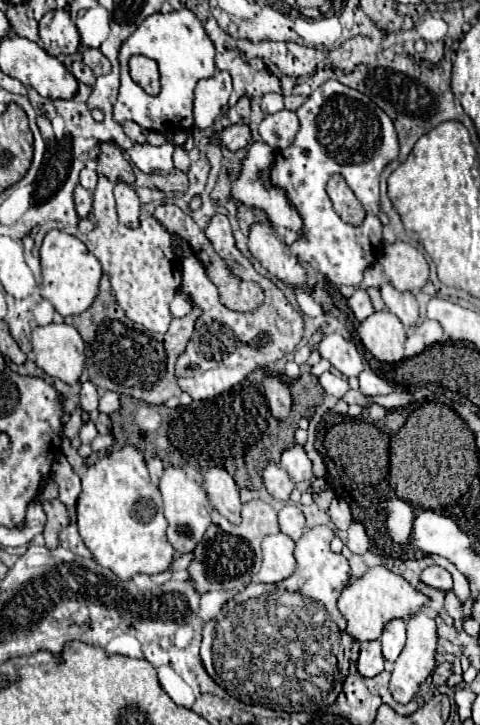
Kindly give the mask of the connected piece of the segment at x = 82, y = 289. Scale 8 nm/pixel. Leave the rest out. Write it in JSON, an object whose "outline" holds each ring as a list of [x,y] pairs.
{"outline":[[[49,231],[41,245],[41,271],[43,285],[41,295],[47,299],[63,317],[83,313],[91,301],[95,301],[99,291],[99,279],[103,275],[99,259],[87,251],[87,247],[73,235],[63,231]]]}

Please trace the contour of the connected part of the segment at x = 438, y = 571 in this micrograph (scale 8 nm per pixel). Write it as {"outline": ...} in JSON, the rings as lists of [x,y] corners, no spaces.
{"outline":[[[431,565],[427,567],[423,573],[421,573],[421,581],[435,587],[435,589],[451,589],[453,587],[453,579],[451,579],[451,573],[443,567],[437,567],[437,565]]]}

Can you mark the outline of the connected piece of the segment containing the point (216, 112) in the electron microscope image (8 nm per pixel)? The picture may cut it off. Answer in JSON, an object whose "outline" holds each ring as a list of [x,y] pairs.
{"outline":[[[217,71],[213,77],[197,83],[193,117],[199,129],[207,129],[215,123],[215,119],[225,111],[231,91],[231,75],[225,71]]]}

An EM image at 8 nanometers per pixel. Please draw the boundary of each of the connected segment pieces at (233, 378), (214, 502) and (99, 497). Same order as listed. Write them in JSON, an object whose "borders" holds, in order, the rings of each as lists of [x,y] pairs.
{"borders":[[[[221,213],[213,215],[207,229],[207,239],[219,249],[219,255],[235,265],[235,275],[245,281],[259,281],[265,291],[265,303],[251,313],[237,313],[221,305],[217,299],[217,287],[207,277],[203,263],[195,257],[187,257],[181,262],[181,291],[189,295],[189,299],[203,311],[195,321],[195,331],[187,349],[179,355],[175,363],[175,375],[179,387],[189,393],[193,399],[211,399],[229,391],[237,383],[241,383],[251,371],[263,369],[269,363],[281,359],[285,353],[293,353],[303,337],[303,315],[285,299],[281,289],[267,277],[259,275],[251,261],[241,255],[235,247],[235,239],[231,233],[229,219]]],[[[209,467],[203,471],[203,489],[213,509],[217,509],[229,521],[239,521],[239,487],[225,469]]],[[[125,445],[117,451],[111,451],[109,455],[101,457],[99,461],[95,461],[85,469],[81,483],[83,483],[83,491],[77,499],[77,525],[85,545],[93,553],[93,559],[99,561],[99,565],[111,569],[123,581],[131,579],[137,573],[155,575],[165,571],[173,559],[175,549],[167,541],[165,535],[167,521],[163,517],[161,493],[149,479],[149,471],[141,449],[137,449],[135,445]]]]}

